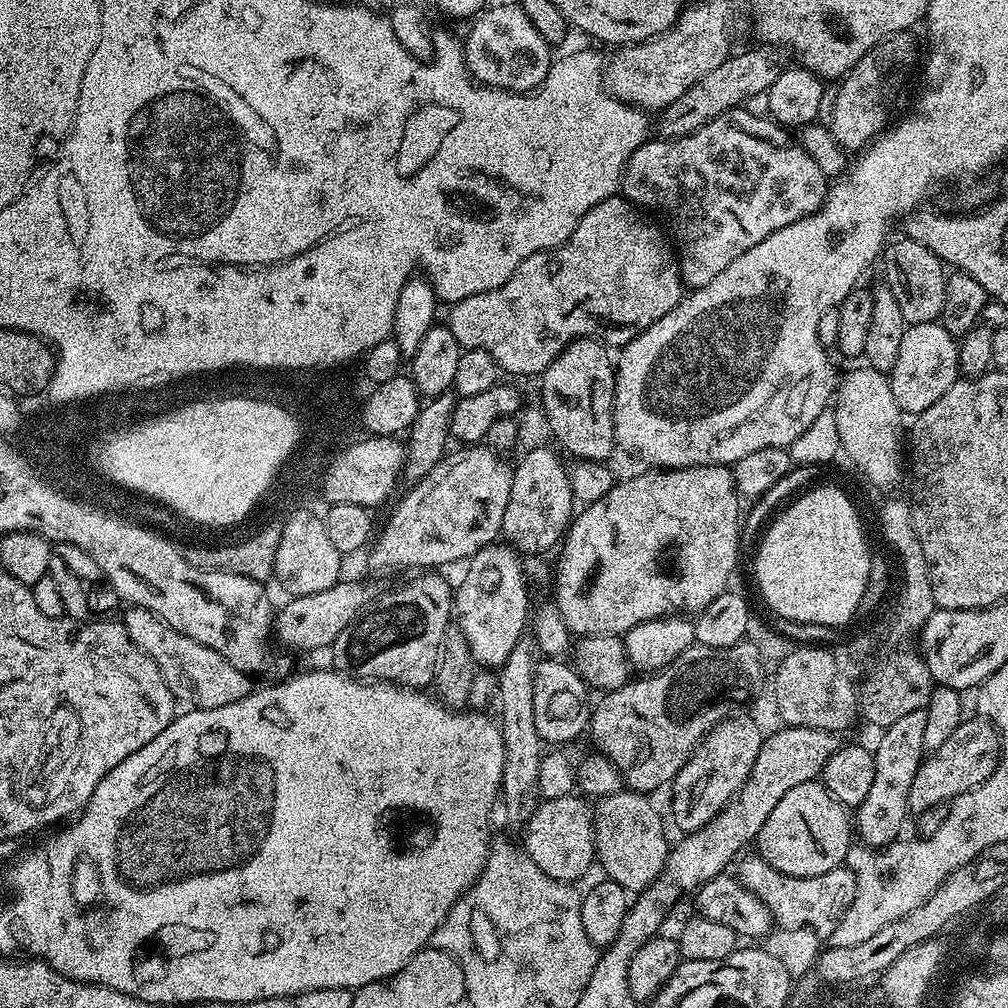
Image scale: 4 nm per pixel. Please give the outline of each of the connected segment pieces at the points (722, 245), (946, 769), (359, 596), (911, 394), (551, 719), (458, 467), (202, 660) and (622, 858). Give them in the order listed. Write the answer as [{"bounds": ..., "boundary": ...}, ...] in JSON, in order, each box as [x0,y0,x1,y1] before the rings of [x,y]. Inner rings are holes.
[{"bounds":[619,106,830,290],"boundary":[[[744,106],[731,108],[729,112],[724,112],[718,118],[706,122],[706,126],[694,130],[689,136],[655,138],[656,140],[648,138],[634,149],[628,160],[625,161],[624,168],[620,171],[619,195],[629,200],[631,204],[647,210],[666,229],[667,235],[674,245],[676,262],[680,266],[680,283],[688,290],[695,290],[714,282],[714,278],[718,278],[718,274],[722,274],[722,270],[726,270],[726,266],[730,266],[730,262],[734,262],[734,258],[746,254],[746,250],[758,246],[758,242],[762,242],[762,238],[782,230],[782,226],[790,226],[794,222],[798,222],[803,216],[814,214],[824,205],[824,197],[828,194],[830,184],[824,171],[818,166],[818,162],[814,162],[814,158],[810,158],[810,154],[798,143],[797,137],[789,129],[777,124],[775,120],[765,118],[763,115],[761,115],[762,117],[755,116],[754,113],[747,112],[746,109],[747,107]]]},{"bounds":[909,719,1000,814],"boundary":[[[964,719],[958,730],[954,730],[954,734],[950,734],[950,738],[938,746],[938,750],[925,755],[910,790],[909,813],[919,814],[932,806],[947,804],[972,788],[979,788],[982,782],[986,782],[986,778],[990,778],[990,774],[994,774],[1000,750],[1000,732],[991,720],[979,719]]]},{"bounds":[274,578,374,652],"boundary":[[[344,578],[326,590],[318,590],[318,594],[285,599],[285,604],[281,608],[279,605],[274,616],[275,639],[280,639],[286,647],[297,648],[300,652],[312,652],[315,648],[327,649],[338,638],[338,634],[350,626],[354,614],[358,614],[358,610],[362,610],[373,596],[374,592],[366,585]]]},{"bounds":[890,322,960,414],"boundary":[[[933,322],[930,324],[909,324],[905,327],[902,334],[902,346],[898,346],[898,362],[894,362],[890,373],[890,381],[894,398],[904,414],[919,414],[926,410],[926,406],[934,406],[946,390],[958,378],[960,372],[960,349],[958,347],[957,337],[952,336],[944,329],[943,323]]]},{"bounds":[532,658,593,746],"boundary":[[[544,658],[536,665],[536,672],[532,675],[534,682],[534,726],[538,728],[541,741],[548,746],[568,746],[571,740],[576,740],[580,735],[587,733],[592,718],[593,701],[588,701],[590,689],[584,679],[577,674],[571,663],[560,658]]]},{"bounds":[368,446,511,572],"boundary":[[[460,446],[456,453],[446,454],[408,493],[396,504],[388,516],[384,529],[375,533],[368,552],[368,564],[376,572],[392,572],[395,568],[432,570],[436,564],[452,564],[455,560],[467,561],[485,545],[493,543],[501,535],[503,514],[510,499],[511,467],[499,460],[497,453],[487,446]]]},{"bounds":[122,606,254,709],"boundary":[[[132,606],[127,611],[122,616],[125,630],[133,642],[156,663],[166,686],[181,705],[189,709],[217,708],[230,702],[238,702],[254,691],[253,677],[238,670],[238,666],[230,666],[230,662],[226,662],[226,658],[222,658],[218,650],[210,650],[210,646],[194,642],[194,638],[174,630],[150,610]]]},{"bounds":[592,790,670,894],"boundary":[[[625,790],[618,794],[601,796],[595,801],[592,813],[592,830],[595,836],[595,859],[605,877],[618,886],[622,886],[629,894],[639,894],[649,888],[659,878],[670,851],[670,839],[664,833],[664,820],[660,812],[651,804],[649,797],[642,792]]]}]

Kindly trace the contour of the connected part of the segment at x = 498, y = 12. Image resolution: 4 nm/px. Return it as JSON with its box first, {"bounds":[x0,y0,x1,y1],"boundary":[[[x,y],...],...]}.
{"bounds":[462,3,554,94],"boundary":[[[512,3],[500,4],[497,8],[485,7],[471,21],[471,24],[472,29],[469,30],[464,44],[462,43],[462,55],[464,57],[465,69],[475,83],[483,84],[489,88],[503,88],[506,92],[522,92],[527,94],[544,81],[554,56],[553,53],[548,53],[551,52],[550,45],[538,34],[538,30],[534,30],[530,18],[526,18],[526,14],[519,6]]]}

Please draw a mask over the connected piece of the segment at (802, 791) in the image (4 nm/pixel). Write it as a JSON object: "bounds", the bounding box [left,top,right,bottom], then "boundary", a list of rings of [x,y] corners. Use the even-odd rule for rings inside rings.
{"bounds":[754,780,854,878],"boundary":[[[811,780],[802,786],[794,786],[794,790],[786,790],[786,794],[782,794],[782,802],[778,802],[774,810],[770,810],[770,818],[766,818],[766,826],[762,826],[762,830],[756,835],[754,848],[766,863],[774,866],[774,870],[794,878],[814,878],[845,863],[844,855],[852,844],[852,836],[854,840],[854,828],[850,823],[849,809],[839,804],[825,790],[823,783]]]}

